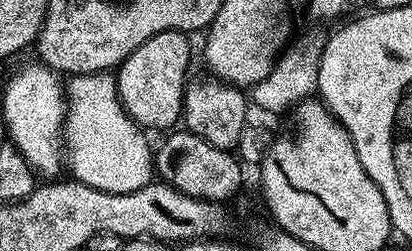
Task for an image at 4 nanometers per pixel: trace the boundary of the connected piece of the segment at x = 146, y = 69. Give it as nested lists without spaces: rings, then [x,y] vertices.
[[[160,31],[160,35],[152,35],[152,39],[140,43],[140,47],[136,47],[136,51],[132,51],[132,55],[128,55],[128,59],[124,59],[118,66],[116,70],[118,98],[122,100],[122,107],[126,114],[143,130],[170,131],[177,126],[174,125],[177,121],[179,124],[182,117],[182,99],[188,84],[186,72],[190,69],[190,41],[191,38],[180,31]]]

